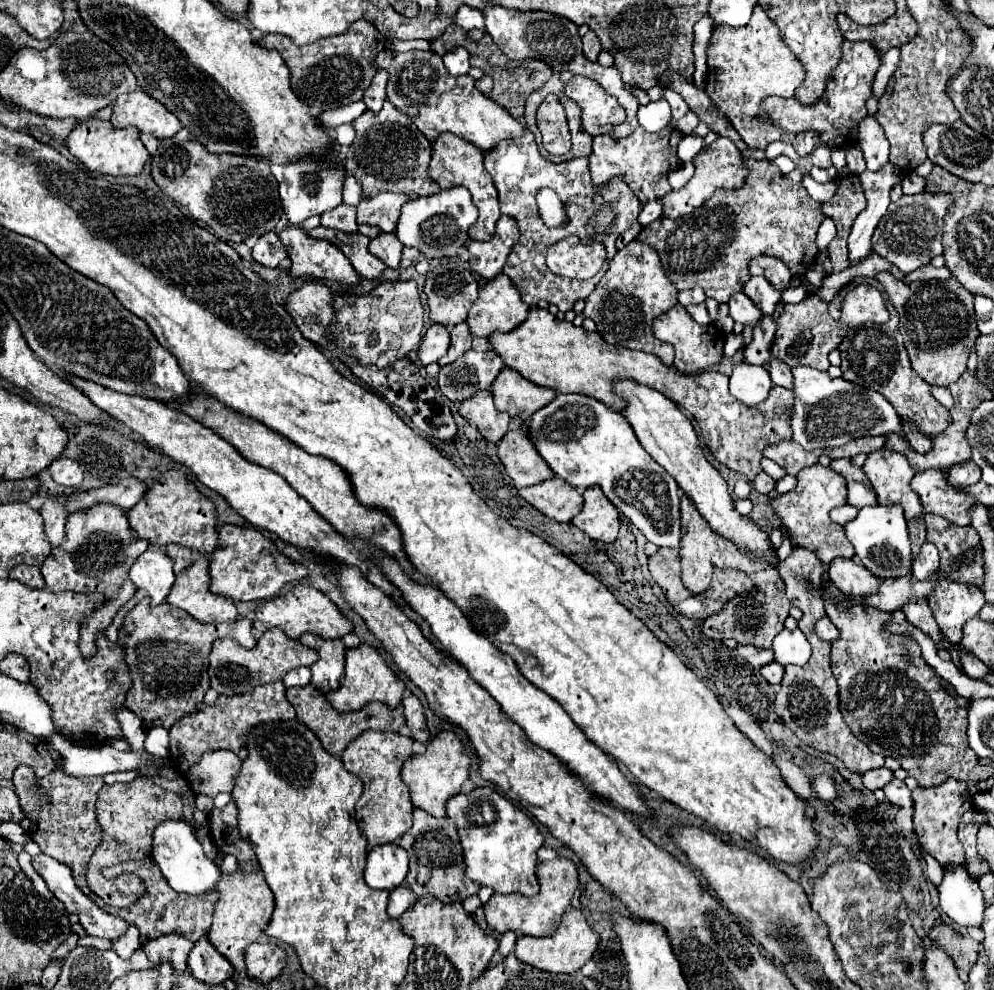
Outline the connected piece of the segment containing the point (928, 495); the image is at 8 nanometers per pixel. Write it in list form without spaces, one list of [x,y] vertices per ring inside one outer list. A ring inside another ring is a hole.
[[[926,469],[916,473],[912,477],[912,489],[918,493],[926,513],[942,515],[954,525],[970,525],[968,507],[972,507],[976,499],[950,487],[938,469]]]

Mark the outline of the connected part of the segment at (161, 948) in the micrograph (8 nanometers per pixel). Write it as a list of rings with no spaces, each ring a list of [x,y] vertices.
[[[164,935],[160,939],[148,939],[142,951],[154,965],[170,963],[176,971],[184,971],[192,945],[194,943],[190,939],[184,939],[182,935]]]

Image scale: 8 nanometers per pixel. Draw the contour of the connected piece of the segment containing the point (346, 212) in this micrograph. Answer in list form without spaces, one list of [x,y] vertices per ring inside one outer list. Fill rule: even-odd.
[[[340,205],[332,211],[326,211],[320,219],[322,227],[328,229],[338,229],[344,233],[356,233],[358,225],[356,225],[356,207],[348,207],[348,205]]]

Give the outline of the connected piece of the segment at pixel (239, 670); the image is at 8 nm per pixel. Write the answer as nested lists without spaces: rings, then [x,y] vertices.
[[[268,629],[258,639],[254,649],[244,649],[236,639],[218,639],[210,651],[210,685],[220,695],[242,695],[244,691],[252,691],[260,683],[280,681],[290,669],[310,667],[318,659],[318,651],[302,645],[296,639],[290,639],[280,629]]]

